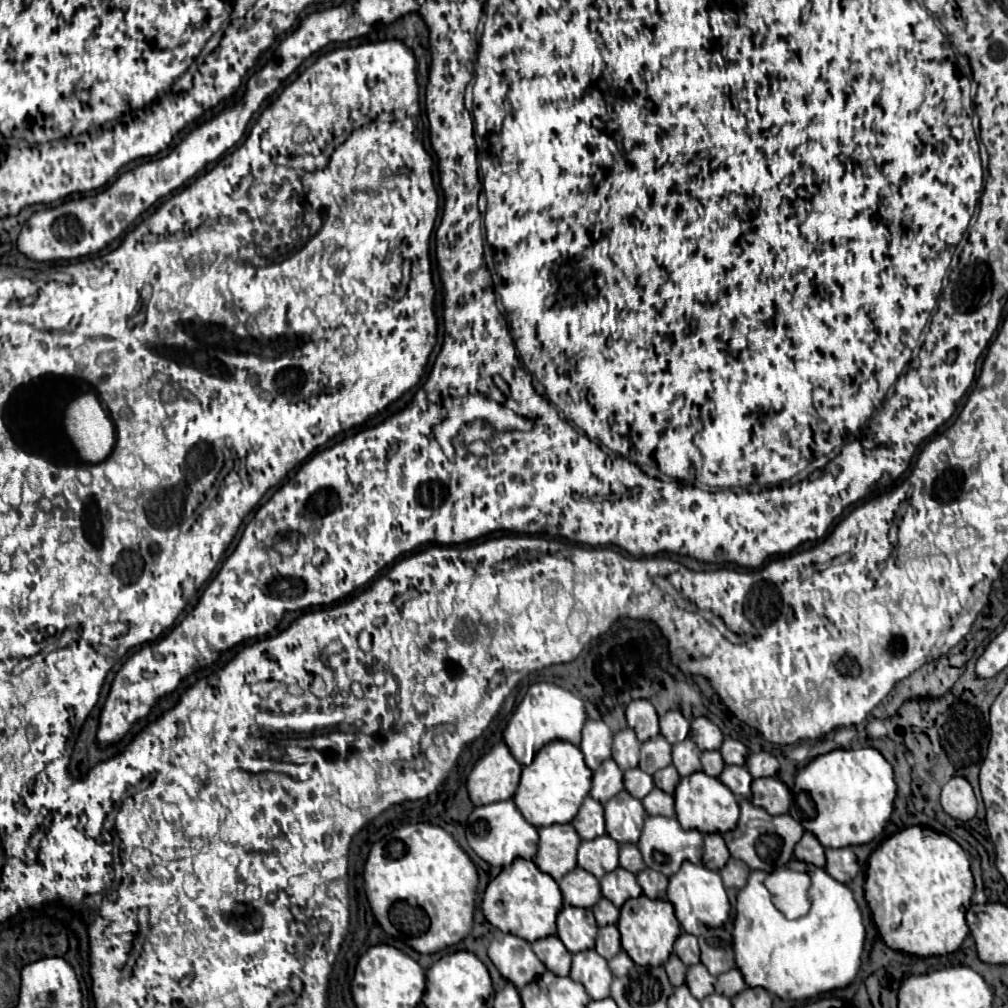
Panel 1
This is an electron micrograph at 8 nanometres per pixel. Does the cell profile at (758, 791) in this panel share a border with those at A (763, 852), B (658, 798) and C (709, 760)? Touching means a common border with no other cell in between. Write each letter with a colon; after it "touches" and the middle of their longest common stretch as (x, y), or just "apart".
A: touches (766, 810)
B: apart
C: apart

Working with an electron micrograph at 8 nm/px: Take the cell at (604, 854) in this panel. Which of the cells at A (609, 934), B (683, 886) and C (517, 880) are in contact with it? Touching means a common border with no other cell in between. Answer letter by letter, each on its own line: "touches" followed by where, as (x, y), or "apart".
A: apart
B: apart
C: apart

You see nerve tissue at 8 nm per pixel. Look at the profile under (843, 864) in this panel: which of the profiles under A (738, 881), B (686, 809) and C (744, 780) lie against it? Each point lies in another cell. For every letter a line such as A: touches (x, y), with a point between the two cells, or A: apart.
A: apart
B: apart
C: apart

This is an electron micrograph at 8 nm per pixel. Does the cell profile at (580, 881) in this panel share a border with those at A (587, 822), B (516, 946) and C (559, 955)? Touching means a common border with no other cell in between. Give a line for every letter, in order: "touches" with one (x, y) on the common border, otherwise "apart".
A: apart
B: apart
C: apart

